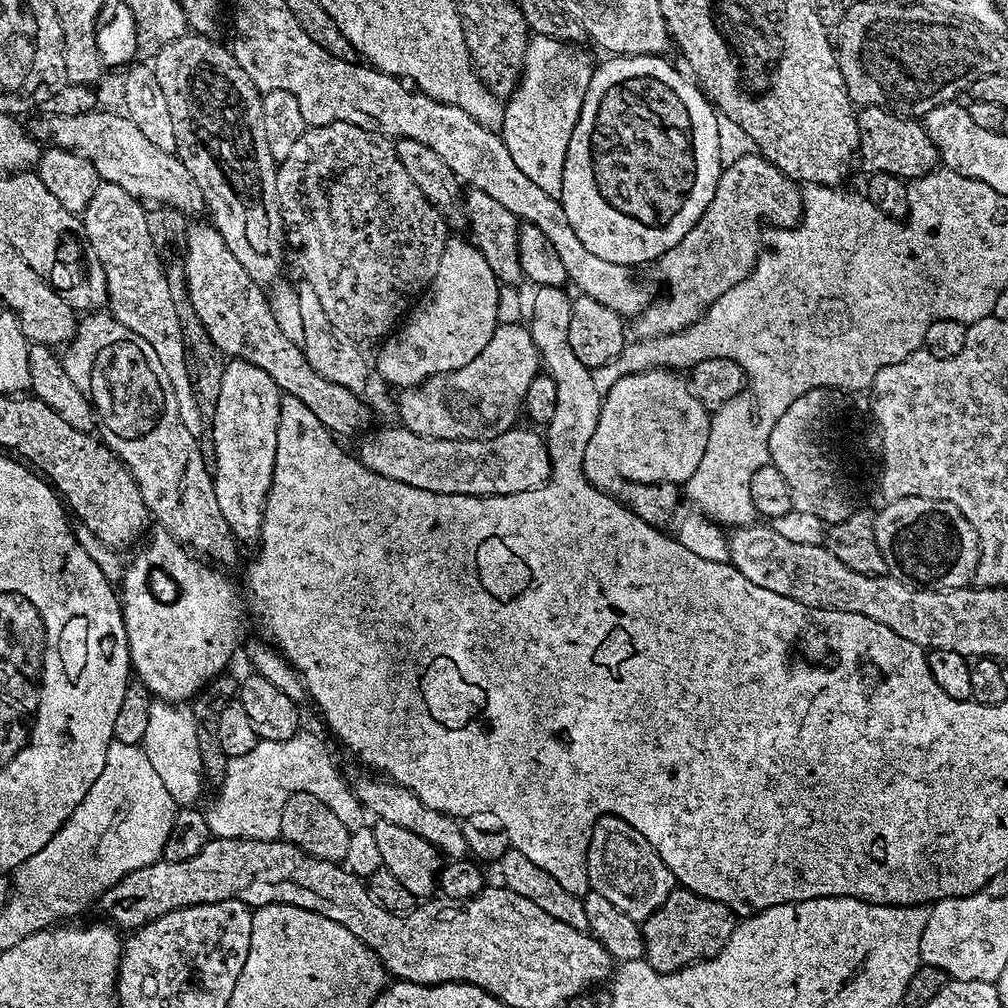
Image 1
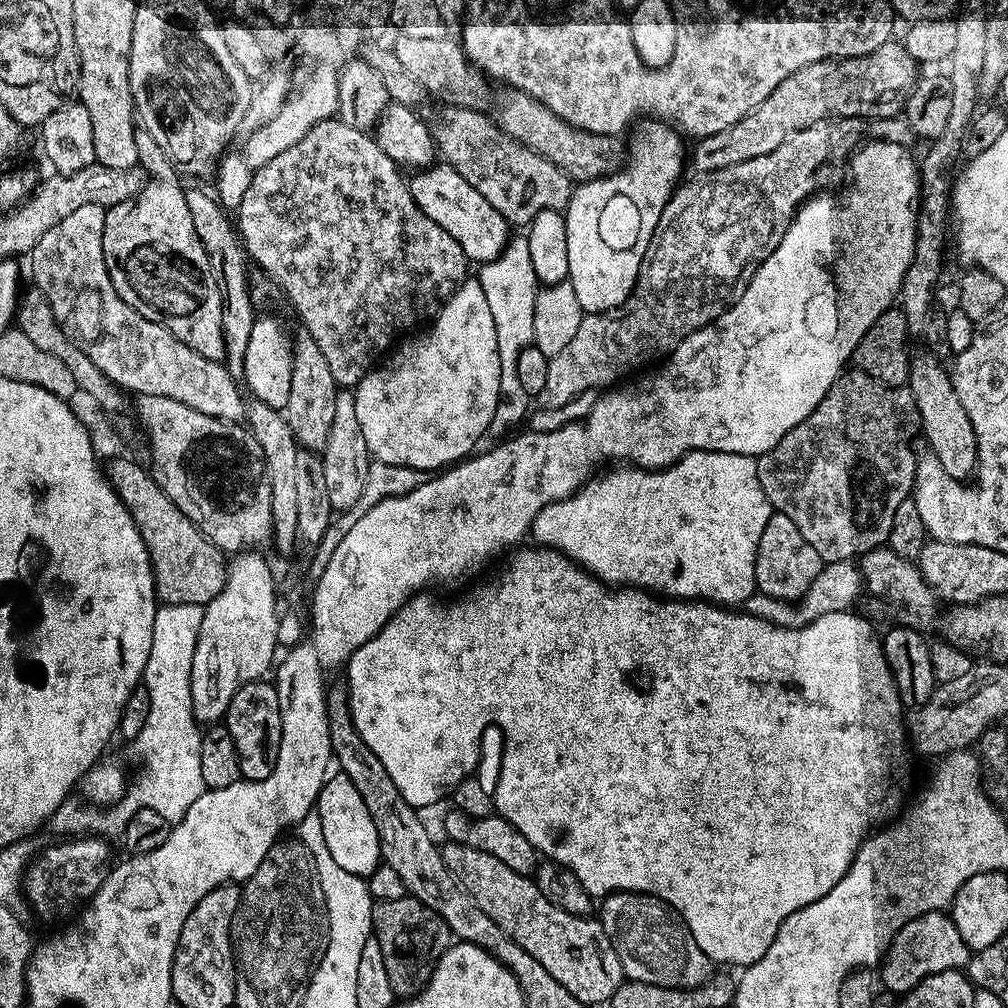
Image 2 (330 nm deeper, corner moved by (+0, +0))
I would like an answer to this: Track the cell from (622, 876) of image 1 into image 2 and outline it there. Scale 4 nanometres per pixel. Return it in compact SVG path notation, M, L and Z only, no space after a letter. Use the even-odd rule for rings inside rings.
M611 892L599 901L598 919L606 930L614 950L620 955L622 970L628 980L646 982L663 988L698 988L713 975L713 961L708 959L698 942L694 942L694 934L690 934L686 922L657 896L649 896L647 892Z

